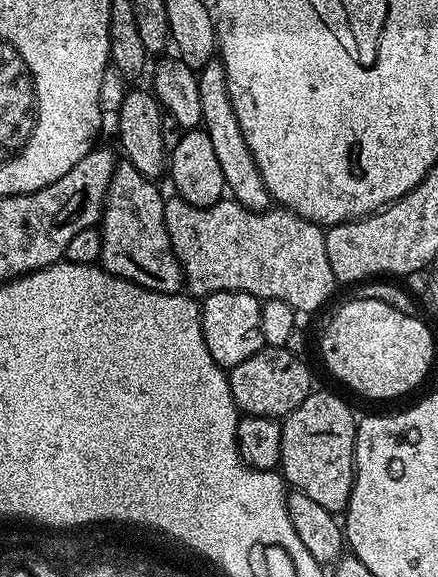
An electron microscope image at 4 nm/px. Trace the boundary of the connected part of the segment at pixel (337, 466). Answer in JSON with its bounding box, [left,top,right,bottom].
[278,391,358,515]

